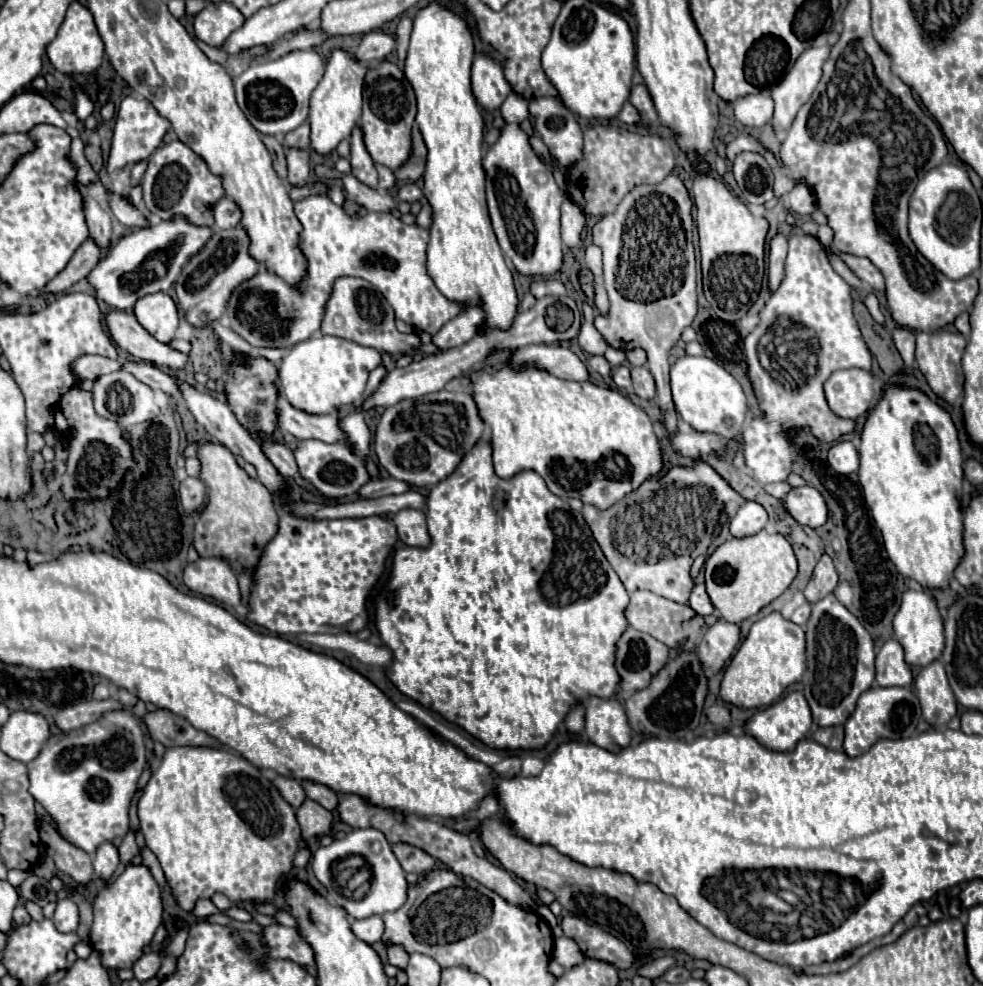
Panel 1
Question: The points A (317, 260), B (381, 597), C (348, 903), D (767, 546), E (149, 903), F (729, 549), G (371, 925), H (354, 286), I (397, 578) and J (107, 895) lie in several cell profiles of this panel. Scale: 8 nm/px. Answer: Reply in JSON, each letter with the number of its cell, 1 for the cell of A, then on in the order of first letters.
{"A":1,"B":2,"C":3,"D":4,"E":5,"F":4,"G":6,"H":7,"I":2,"J":5}

